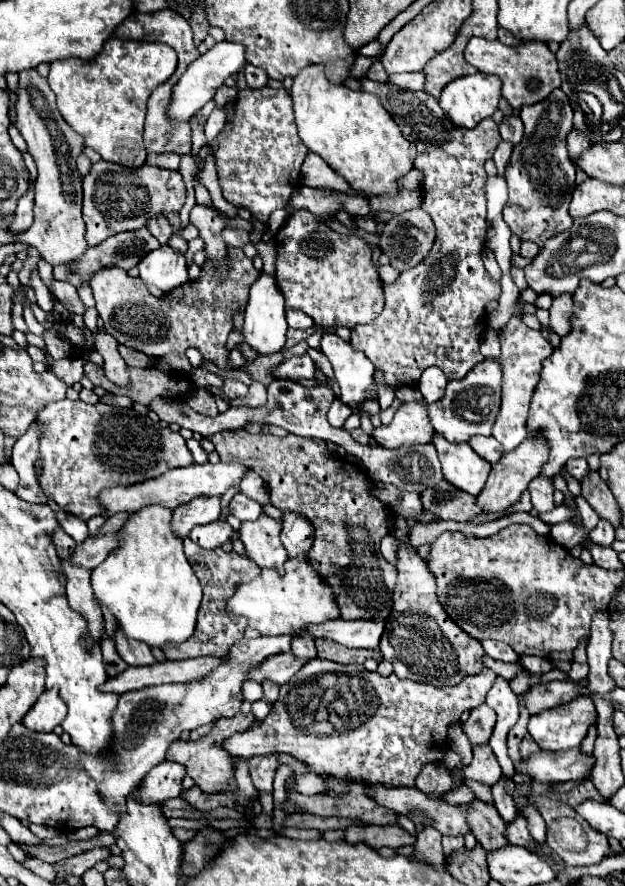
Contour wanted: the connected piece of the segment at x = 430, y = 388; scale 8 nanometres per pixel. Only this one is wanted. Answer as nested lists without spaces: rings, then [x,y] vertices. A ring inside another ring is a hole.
[[[428,367],[426,371],[422,371],[422,377],[418,381],[418,389],[420,389],[426,403],[434,403],[434,401],[442,399],[446,383],[448,381],[438,367]]]

